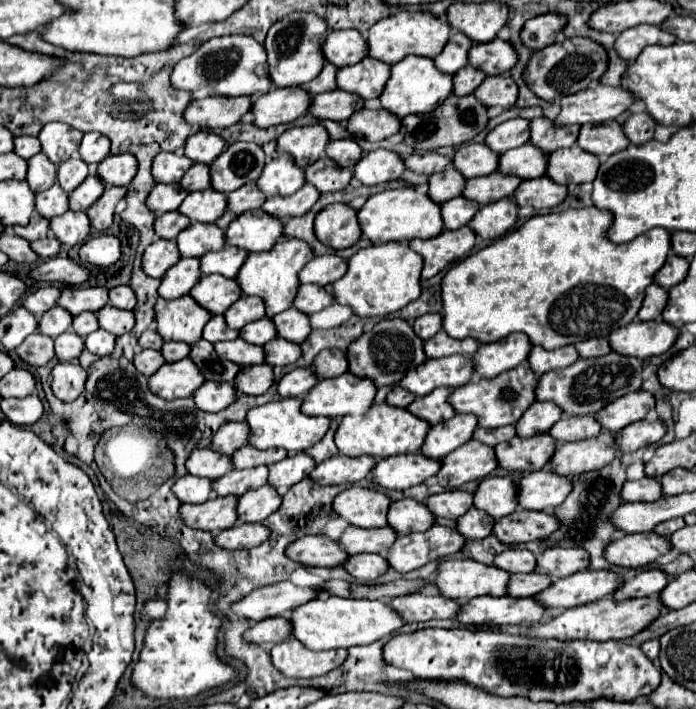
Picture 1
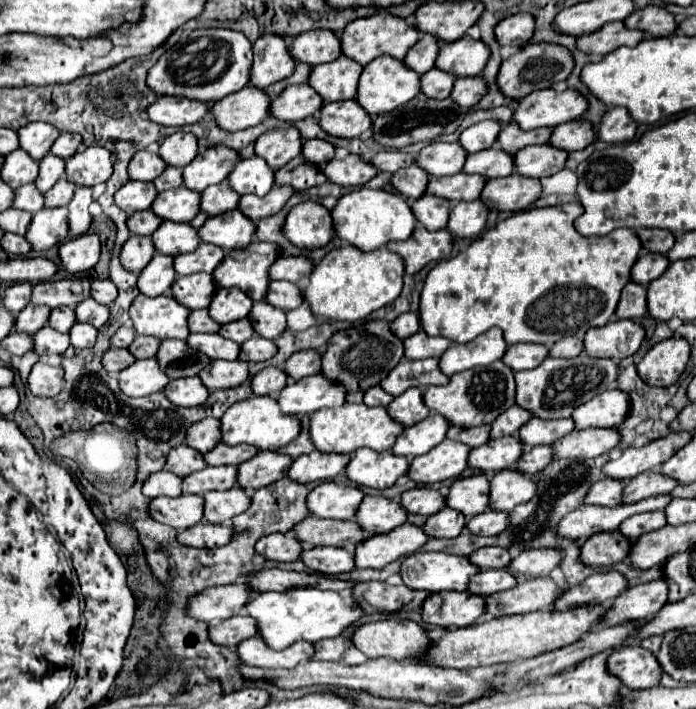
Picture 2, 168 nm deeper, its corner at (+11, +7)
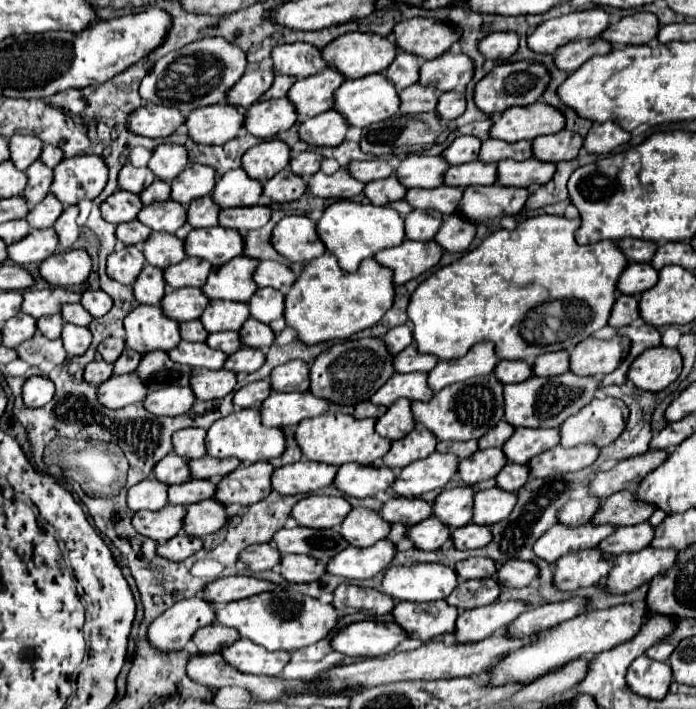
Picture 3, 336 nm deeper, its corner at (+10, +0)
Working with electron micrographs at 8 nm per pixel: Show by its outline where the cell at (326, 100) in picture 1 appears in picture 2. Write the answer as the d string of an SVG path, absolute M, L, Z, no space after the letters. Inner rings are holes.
M291 85L271 101L269 113L279 121L299 121L319 113L321 105L321 97L309 85Z

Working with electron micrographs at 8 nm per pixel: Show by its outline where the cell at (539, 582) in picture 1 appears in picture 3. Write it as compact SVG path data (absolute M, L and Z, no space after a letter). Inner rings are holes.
M494 576L482 580L462 580L454 588L454 592L446 598L446 602L450 606L456 606L458 610L472 610L478 606L492 604L494 600L498 600L500 592L502 592L502 584L498 584Z

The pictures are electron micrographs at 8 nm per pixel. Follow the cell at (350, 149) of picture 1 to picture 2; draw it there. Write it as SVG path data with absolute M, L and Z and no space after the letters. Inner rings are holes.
M311 139L311 141L305 141L303 143L303 151L301 155L305 157L307 163L313 163L317 167L325 165L327 161L333 159L335 155L335 147L327 141L321 141L321 139Z

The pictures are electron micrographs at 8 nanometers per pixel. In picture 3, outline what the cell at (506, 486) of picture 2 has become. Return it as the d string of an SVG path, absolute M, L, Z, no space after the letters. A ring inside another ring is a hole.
M498 486L488 488L488 490L480 490L474 496L474 524L482 524L482 526L492 526L500 520L506 520L510 516L510 512L514 510L518 498L516 494L510 494Z

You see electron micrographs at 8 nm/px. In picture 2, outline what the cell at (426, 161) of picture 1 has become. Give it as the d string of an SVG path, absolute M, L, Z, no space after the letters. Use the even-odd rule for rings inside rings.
M381 151L377 153L369 163L373 167L377 167L379 171L389 171L389 173L395 173L399 171L401 167L405 165L413 165L413 157L407 155L407 153L401 153L401 151Z

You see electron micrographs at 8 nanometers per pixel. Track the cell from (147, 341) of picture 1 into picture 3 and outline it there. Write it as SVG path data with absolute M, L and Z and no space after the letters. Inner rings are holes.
M106 338L98 346L98 352L106 362L114 362L114 360L118 360L118 356L122 354L124 348L126 348L126 342L122 338Z

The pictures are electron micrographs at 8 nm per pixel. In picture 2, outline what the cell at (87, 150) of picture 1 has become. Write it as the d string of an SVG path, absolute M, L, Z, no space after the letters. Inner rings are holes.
M61 133L57 137L57 141L51 145L51 153L61 157L61 159L69 159L75 155L77 151L77 145L81 143L81 135L75 135L75 133Z

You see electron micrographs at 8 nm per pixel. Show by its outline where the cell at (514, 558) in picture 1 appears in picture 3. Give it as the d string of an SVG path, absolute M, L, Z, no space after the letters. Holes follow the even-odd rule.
M468 558L456 564L456 574L460 580L470 580L470 578L486 578L496 574L496 562L490 558Z

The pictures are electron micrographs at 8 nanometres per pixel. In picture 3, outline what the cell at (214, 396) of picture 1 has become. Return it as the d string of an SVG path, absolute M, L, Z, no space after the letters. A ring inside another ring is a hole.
M160 388L146 396L144 408L156 416L178 416L190 412L196 396L190 388Z

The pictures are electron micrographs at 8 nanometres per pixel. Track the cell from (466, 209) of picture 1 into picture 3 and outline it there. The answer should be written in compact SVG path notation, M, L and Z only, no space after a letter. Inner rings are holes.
M412 210L406 216L406 238L428 242L436 236L438 228L442 226L442 212L434 210Z

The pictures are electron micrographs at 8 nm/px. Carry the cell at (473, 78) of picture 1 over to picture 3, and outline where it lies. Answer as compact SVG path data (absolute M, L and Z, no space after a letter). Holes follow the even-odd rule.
M412 84L410 88L404 88L400 94L400 112L402 114L420 114L436 110L436 100L440 92L434 92L434 88L422 88L422 84Z

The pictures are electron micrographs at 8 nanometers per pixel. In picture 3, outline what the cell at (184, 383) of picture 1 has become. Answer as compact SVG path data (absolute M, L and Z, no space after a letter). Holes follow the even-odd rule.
M124 374L112 376L98 386L98 400L108 408L124 408L128 404L142 402L148 396L148 388L138 380L138 376Z

